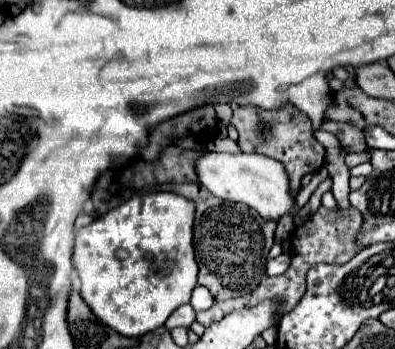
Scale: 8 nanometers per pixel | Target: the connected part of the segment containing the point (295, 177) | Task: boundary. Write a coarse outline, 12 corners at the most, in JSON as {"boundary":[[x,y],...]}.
{"boundary":[[292,104],[236,106],[242,152],[284,164],[290,192],[324,166],[324,146]]}

